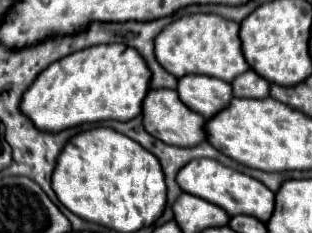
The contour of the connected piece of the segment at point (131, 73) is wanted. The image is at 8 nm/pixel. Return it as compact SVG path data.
M103 44L73 52L45 68L23 94L21 110L41 132L63 132L103 120L127 122L141 114L151 72L135 48Z

